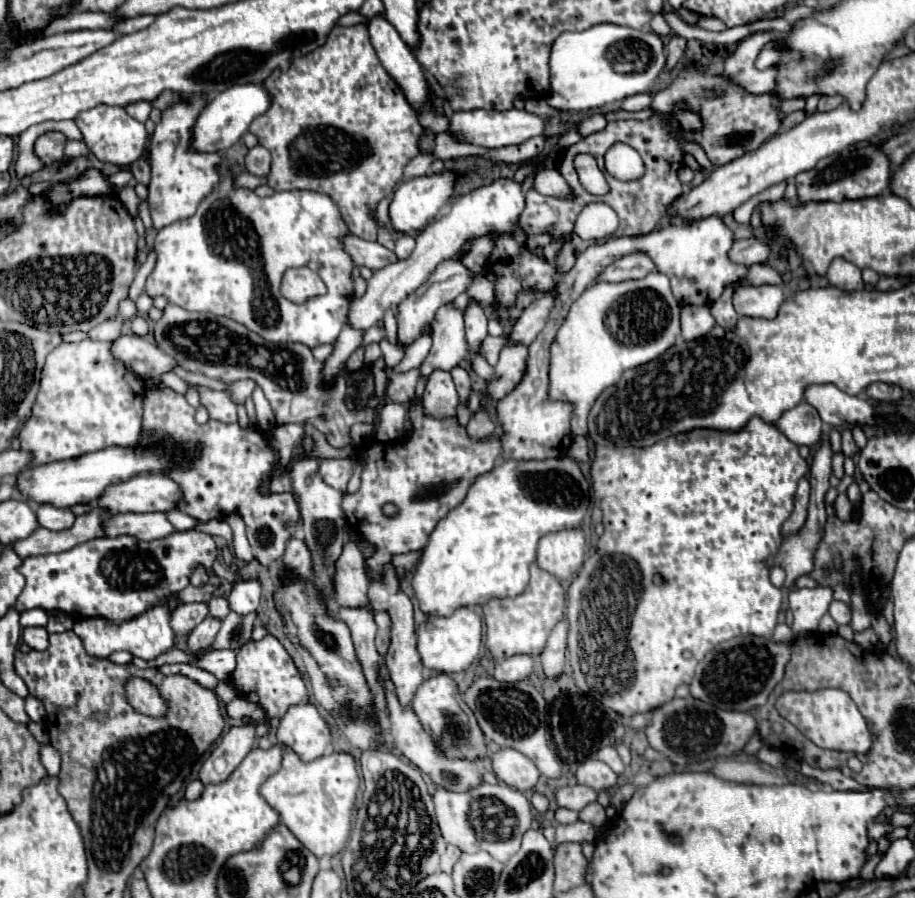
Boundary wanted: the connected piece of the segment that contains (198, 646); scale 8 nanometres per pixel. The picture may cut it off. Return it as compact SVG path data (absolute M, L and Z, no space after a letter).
M204 618L204 622L200 622L188 636L188 648L194 654L200 654L204 650L210 650L214 644L214 638L220 630L220 620L216 618Z

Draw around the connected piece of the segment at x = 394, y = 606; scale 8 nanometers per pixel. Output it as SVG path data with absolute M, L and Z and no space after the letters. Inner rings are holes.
M388 566L388 570L384 570L384 578L380 582L370 582L368 588L368 596L372 602L374 610L386 610L392 618L392 644L384 656L386 660L386 668L390 674L390 680L394 684L396 696L402 704L402 708L408 708L416 688L422 684L422 662L420 662L420 654L416 650L416 636L414 636L414 618L412 618L412 602L410 598L400 590L398 578L396 578L396 570L394 566Z

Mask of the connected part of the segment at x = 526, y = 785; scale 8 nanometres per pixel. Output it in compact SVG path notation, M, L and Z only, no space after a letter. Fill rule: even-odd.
M512 748L498 750L492 756L492 764L494 764L496 776L520 792L534 788L540 778L538 766L528 756L516 752Z

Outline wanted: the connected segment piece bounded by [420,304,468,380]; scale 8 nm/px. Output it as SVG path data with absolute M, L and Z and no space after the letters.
M444 304L436 312L431 327L434 344L420 366L420 376L426 380L434 370L452 370L468 354L464 342L464 318L460 310L452 308L452 304Z

